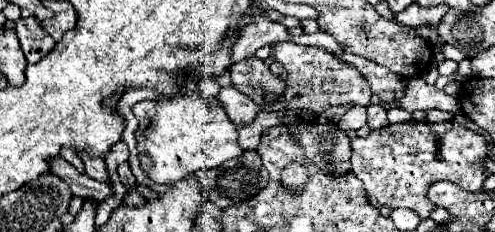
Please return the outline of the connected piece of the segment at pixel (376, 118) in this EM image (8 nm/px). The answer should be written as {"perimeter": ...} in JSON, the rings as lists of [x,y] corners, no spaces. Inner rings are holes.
{"perimeter":[[[374,104],[366,106],[366,110],[368,110],[368,126],[370,126],[370,128],[382,128],[382,126],[388,126],[386,110],[374,110]]]}

